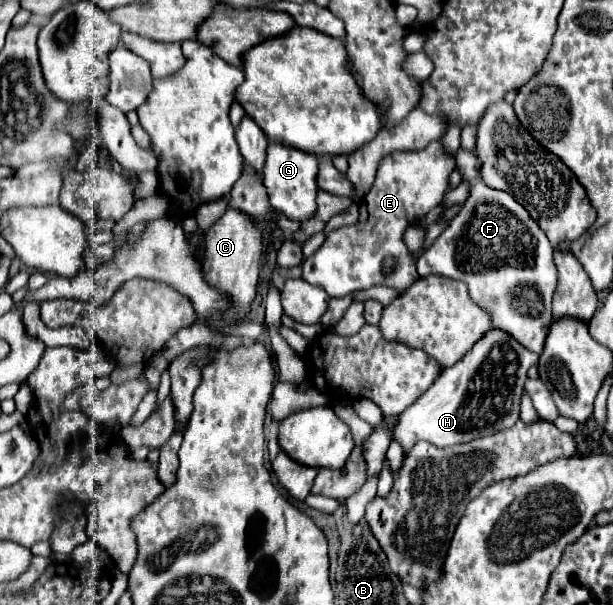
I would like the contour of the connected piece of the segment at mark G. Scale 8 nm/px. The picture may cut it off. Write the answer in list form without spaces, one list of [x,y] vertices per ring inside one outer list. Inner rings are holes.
[[[270,142],[268,158],[262,172],[262,182],[268,190],[270,204],[274,210],[298,222],[312,218],[312,214],[316,212],[316,194],[318,194],[316,176],[318,176],[318,160],[314,154],[284,146],[280,142]]]

